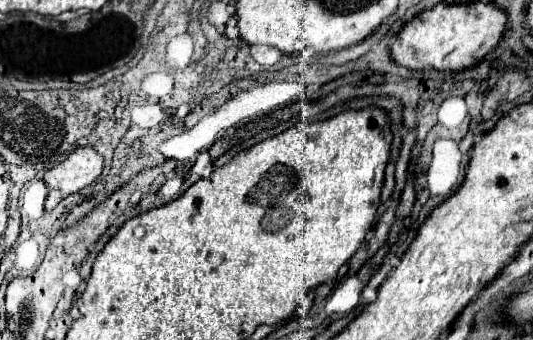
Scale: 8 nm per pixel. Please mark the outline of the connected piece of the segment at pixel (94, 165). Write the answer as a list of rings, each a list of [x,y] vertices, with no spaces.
[[[76,148],[64,162],[44,174],[48,190],[60,190],[64,196],[82,190],[102,174],[102,156],[90,148]]]

